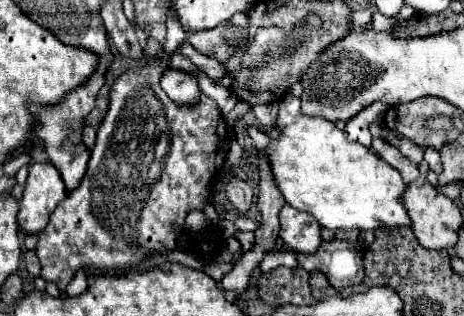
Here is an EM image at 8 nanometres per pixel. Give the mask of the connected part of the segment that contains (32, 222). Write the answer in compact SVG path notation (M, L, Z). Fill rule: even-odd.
M48 162L32 164L24 194L18 206L18 226L26 234L38 234L48 224L48 218L56 204L66 196L66 186Z

